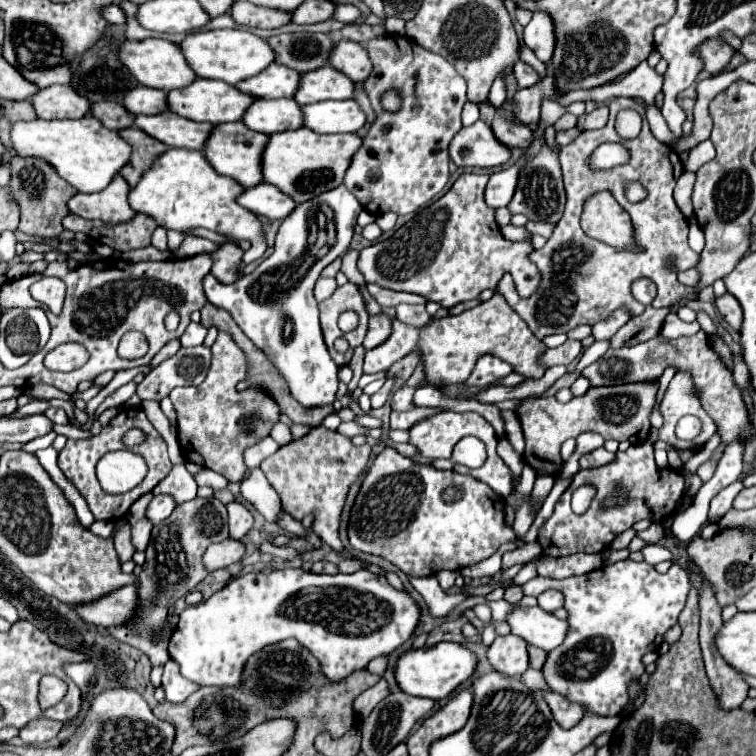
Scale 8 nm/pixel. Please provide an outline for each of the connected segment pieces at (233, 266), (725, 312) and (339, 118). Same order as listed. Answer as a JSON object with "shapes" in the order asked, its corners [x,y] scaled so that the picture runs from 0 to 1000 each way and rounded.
{"shapes":[[[[303,319],[292,324],[287,332],[279,335],[282,353],[279,361],[292,372],[292,374],[308,374],[316,369],[316,351],[319,351],[321,332],[313,327],[313,321]]],[[[956,390],[951,396],[946,396],[946,403],[948,403],[948,411],[951,417],[972,435],[978,438],[980,435],[980,427],[983,427],[983,411],[980,411],[980,403],[978,398],[970,393],[970,390]]],[[[470,131],[427,134],[401,142],[403,163],[417,176],[472,176],[485,157]]]]}

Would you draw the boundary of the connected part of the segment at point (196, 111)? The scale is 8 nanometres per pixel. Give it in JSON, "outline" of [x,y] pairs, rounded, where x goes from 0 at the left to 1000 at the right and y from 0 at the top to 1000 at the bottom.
{"outline":[[[261,104],[250,115],[245,115],[242,120],[224,120],[226,147],[231,147],[253,160],[276,160],[284,165],[319,160],[321,152],[327,149],[327,144],[335,139],[335,134],[337,131],[332,126],[313,120],[313,115],[295,110],[295,107],[284,107],[284,104]]]}

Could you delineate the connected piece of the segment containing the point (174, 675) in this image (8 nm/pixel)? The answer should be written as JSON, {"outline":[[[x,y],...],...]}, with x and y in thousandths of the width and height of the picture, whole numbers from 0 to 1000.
{"outline":[[[224,874],[218,880],[216,888],[216,911],[218,911],[218,925],[226,930],[239,930],[245,927],[255,914],[261,914],[263,909],[258,909],[258,903],[247,903],[247,898],[242,898],[237,893],[237,882],[231,874]]]}

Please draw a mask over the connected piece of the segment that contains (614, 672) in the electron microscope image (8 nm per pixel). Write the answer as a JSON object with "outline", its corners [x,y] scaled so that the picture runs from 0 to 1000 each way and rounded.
{"outline":[[[835,739],[816,742],[806,750],[787,753],[769,763],[750,763],[747,766],[729,766],[710,762],[702,767],[702,787],[710,790],[714,784],[734,779],[747,787],[747,806],[753,808],[753,835],[750,845],[745,848],[737,861],[729,861],[724,869],[724,882],[718,882],[721,901],[747,925],[771,933],[774,938],[808,948],[821,946],[827,933],[832,930],[832,909],[853,890],[851,866],[866,861],[877,851],[877,840],[896,827],[896,816],[906,803],[909,787],[914,782],[914,769],[909,755],[901,747],[888,747],[888,753],[874,761],[856,747],[853,742],[840,745]]]}

